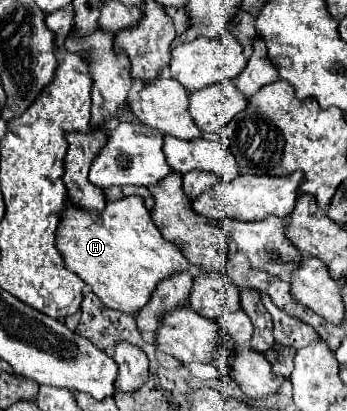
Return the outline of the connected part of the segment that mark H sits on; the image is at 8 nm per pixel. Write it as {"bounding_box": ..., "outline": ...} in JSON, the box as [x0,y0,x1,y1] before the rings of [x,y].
{"bounding_box":[57,195,199,315],"outline":[[[135,195],[123,197],[115,203],[107,203],[107,207],[101,213],[75,209],[71,207],[71,203],[67,203],[67,209],[63,211],[63,223],[59,225],[57,249],[63,253],[67,269],[77,273],[87,285],[91,285],[93,293],[101,299],[103,305],[107,305],[109,309],[119,309],[121,313],[131,313],[131,315],[137,315],[137,311],[141,311],[149,303],[157,285],[169,279],[171,275],[181,271],[191,271],[193,277],[199,275],[199,267],[187,261],[185,253],[179,249],[175,241],[167,241],[161,235],[157,225],[151,221],[151,213],[143,205],[143,199]]]}

